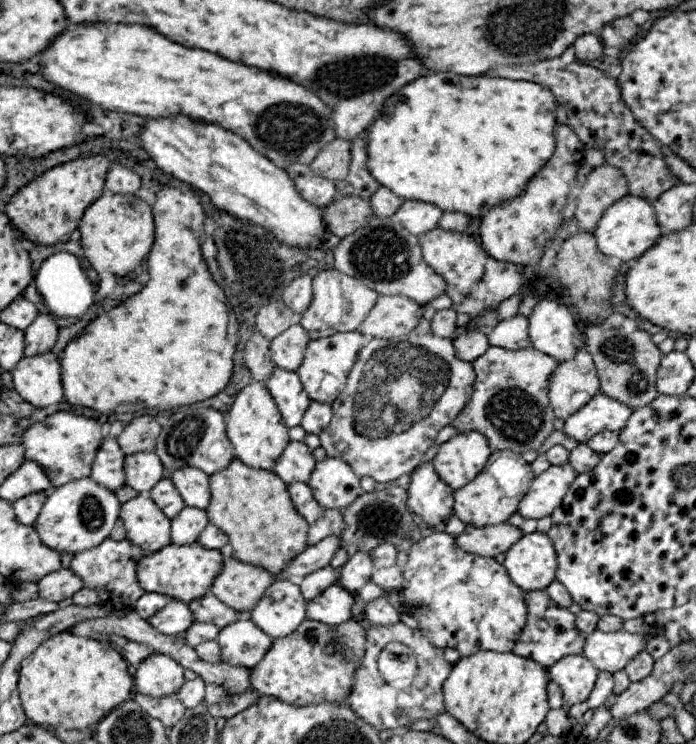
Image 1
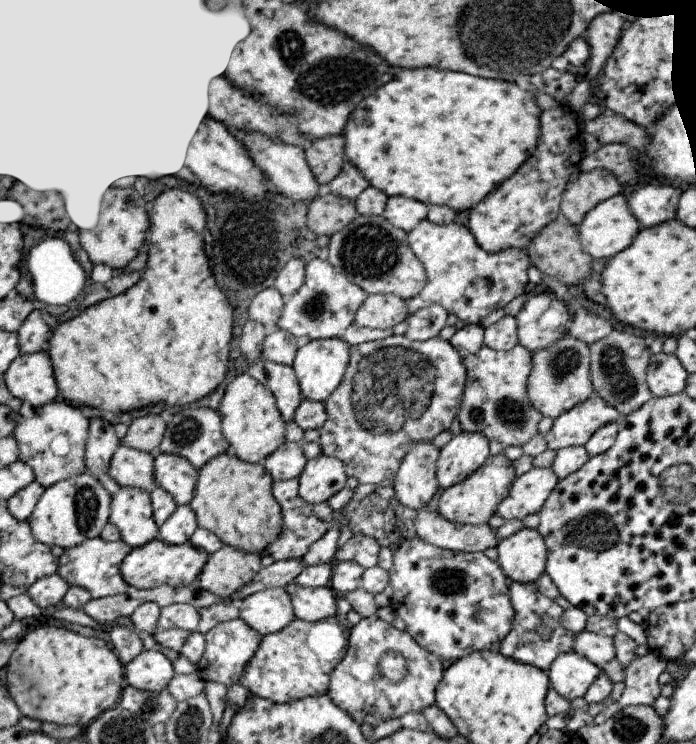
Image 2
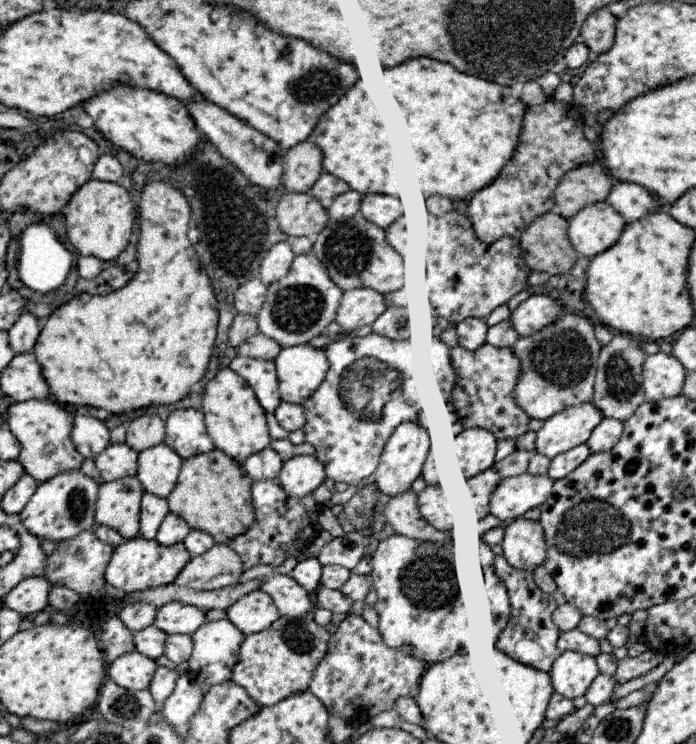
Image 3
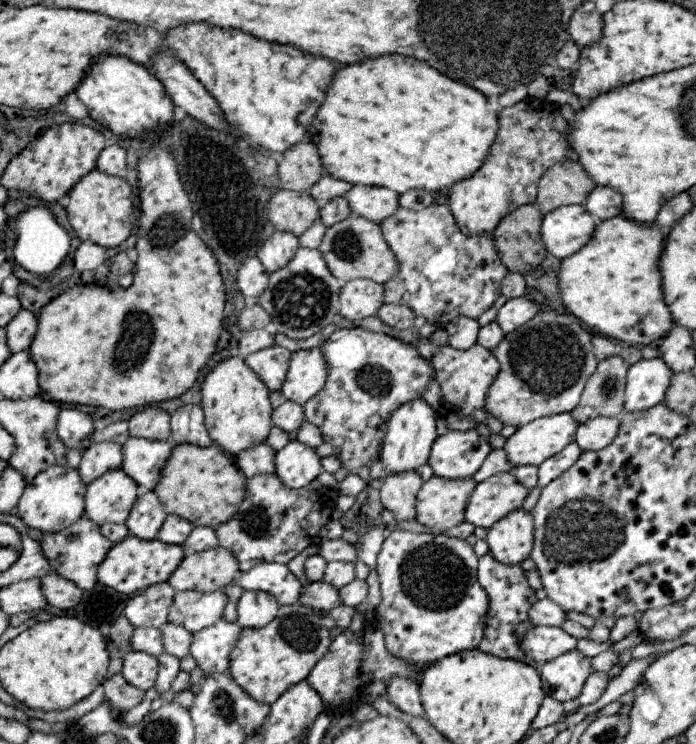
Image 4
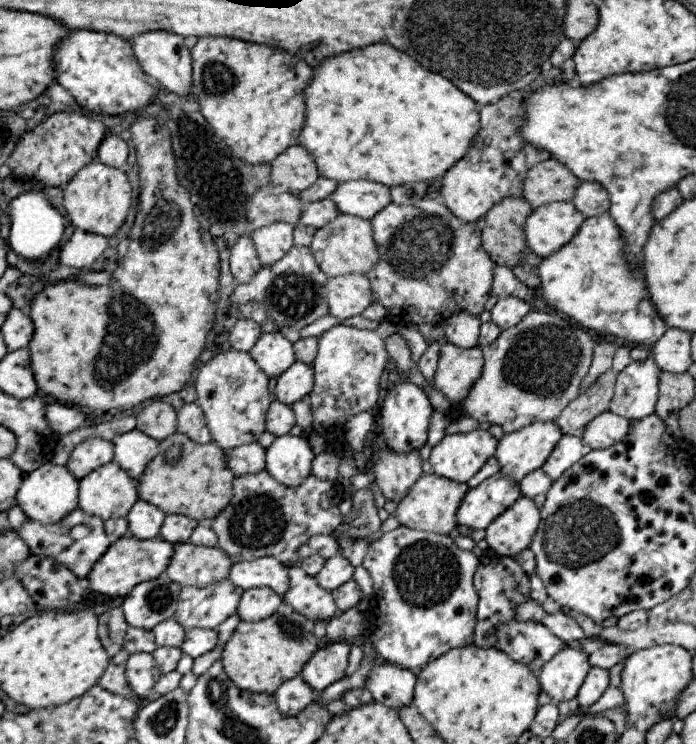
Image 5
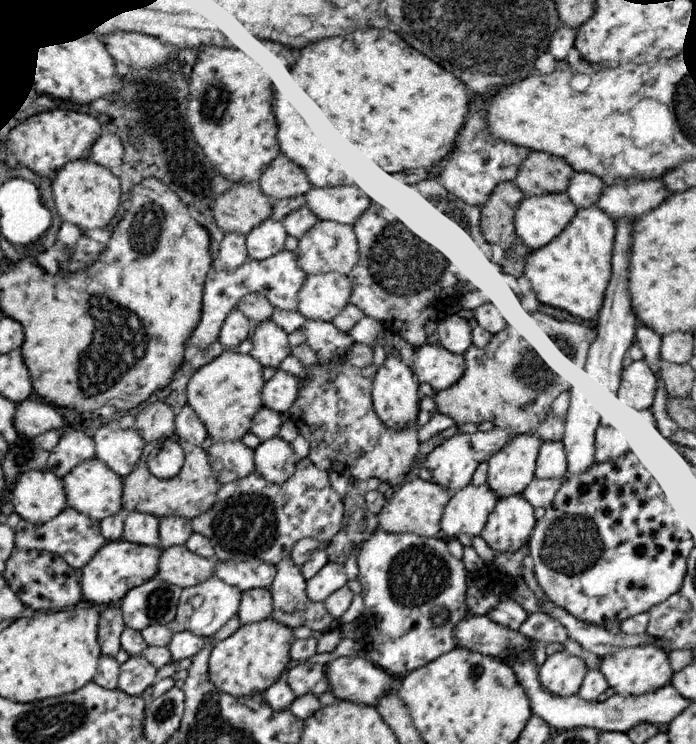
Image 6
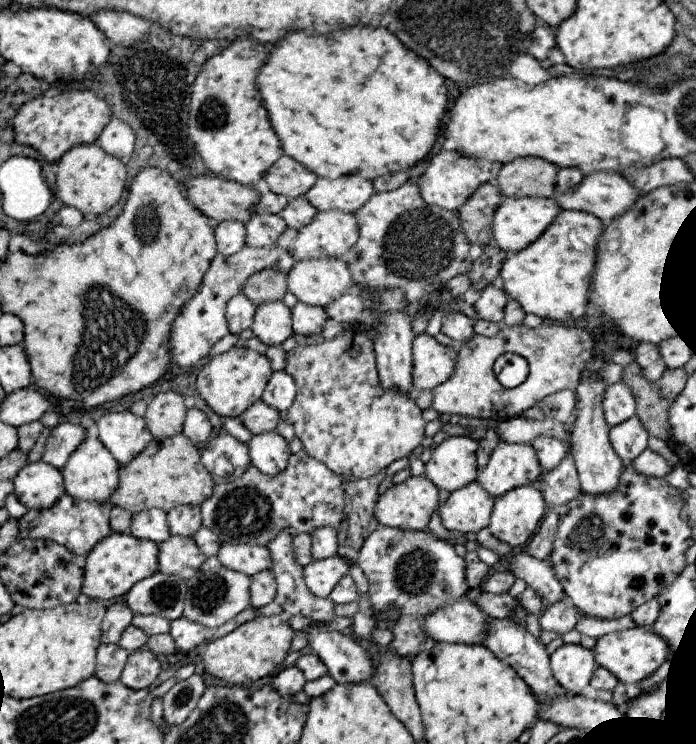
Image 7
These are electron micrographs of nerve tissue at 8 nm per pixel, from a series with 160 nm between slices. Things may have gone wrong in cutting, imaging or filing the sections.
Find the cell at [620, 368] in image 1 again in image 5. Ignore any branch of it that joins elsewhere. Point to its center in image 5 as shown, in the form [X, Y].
[596, 400]

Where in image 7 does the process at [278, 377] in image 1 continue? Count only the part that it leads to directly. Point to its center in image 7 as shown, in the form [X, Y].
[271, 325]

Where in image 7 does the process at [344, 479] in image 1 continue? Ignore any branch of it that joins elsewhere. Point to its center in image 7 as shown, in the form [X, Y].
[269, 453]

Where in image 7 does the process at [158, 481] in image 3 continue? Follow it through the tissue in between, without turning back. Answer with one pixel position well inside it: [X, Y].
[123, 434]

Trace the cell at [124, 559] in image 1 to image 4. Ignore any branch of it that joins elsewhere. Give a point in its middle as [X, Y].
[74, 554]

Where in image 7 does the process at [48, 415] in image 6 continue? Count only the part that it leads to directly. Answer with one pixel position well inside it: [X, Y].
[23, 406]

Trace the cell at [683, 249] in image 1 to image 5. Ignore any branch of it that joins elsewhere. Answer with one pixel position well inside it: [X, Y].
[589, 281]

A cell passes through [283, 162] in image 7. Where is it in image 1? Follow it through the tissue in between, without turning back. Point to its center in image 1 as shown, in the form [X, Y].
[332, 163]

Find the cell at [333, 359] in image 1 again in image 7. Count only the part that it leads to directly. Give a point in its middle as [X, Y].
[280, 391]

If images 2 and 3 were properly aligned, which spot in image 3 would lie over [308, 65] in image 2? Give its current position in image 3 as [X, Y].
[300, 67]

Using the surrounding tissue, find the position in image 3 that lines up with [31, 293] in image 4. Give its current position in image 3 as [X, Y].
[26, 294]

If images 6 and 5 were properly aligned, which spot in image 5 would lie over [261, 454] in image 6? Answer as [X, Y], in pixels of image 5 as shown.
[265, 450]

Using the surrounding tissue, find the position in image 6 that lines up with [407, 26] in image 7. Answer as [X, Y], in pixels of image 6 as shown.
[415, 19]

